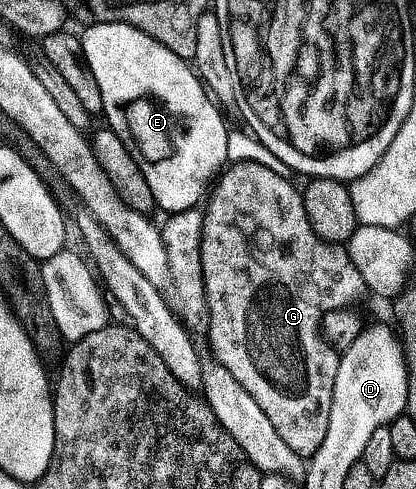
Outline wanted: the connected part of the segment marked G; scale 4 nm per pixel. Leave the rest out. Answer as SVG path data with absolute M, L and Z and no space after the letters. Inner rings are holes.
M235 163L226 166L222 170L211 194L207 199L207 206L204 208L205 226L201 231L201 259L202 259L202 281L206 293L206 301L210 309L210 321L207 328L209 343L213 346L213 351L217 354L216 362L229 370L229 375L239 381L243 389L254 399L261 399L259 405L263 413L273 415L271 424L275 425L280 437L286 443L293 443L293 448L297 447L295 454L298 457L312 457L323 445L327 437L327 429L331 425L331 409L333 408L333 390L335 381L339 377L342 356L337 355L337 351L329 343L342 343L348 345L354 343L357 338L353 336L353 331L357 331L357 299L361 299L361 286L367 283L366 276L353 266L352 258L344 246L326 243L317 235L316 229L308 219L305 208L305 195L291 187L284 179L282 172L273 172L257 163ZM317 355L325 355L321 363L329 363L329 367L317 367L317 371L305 371L305 359L317 359Z

